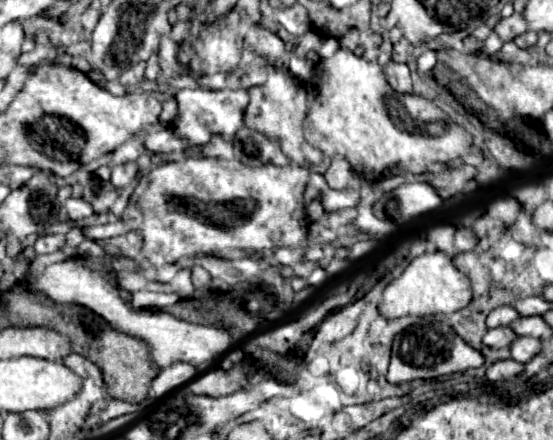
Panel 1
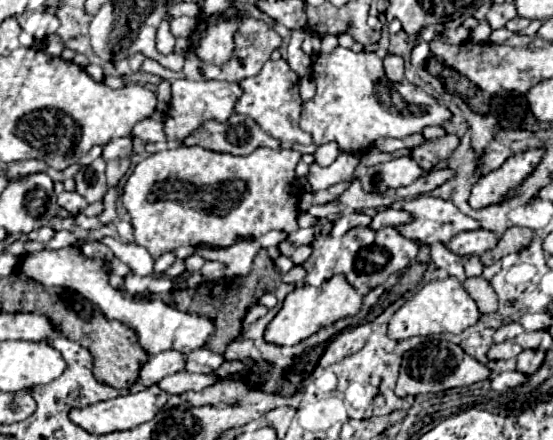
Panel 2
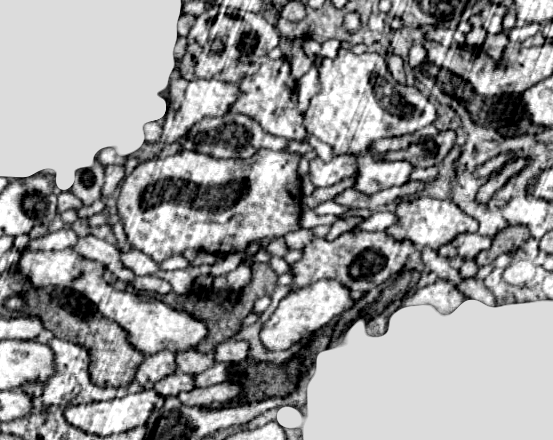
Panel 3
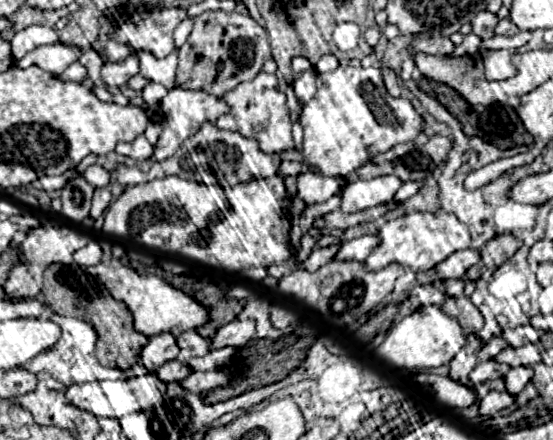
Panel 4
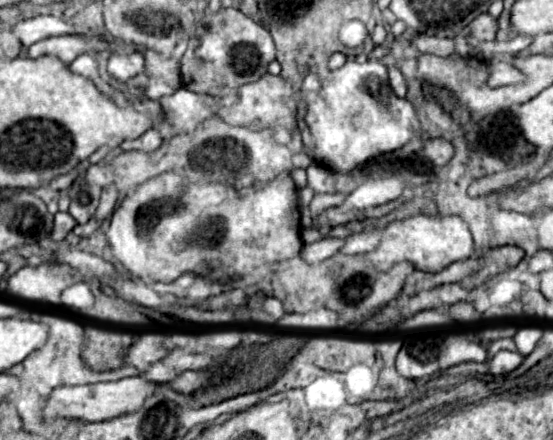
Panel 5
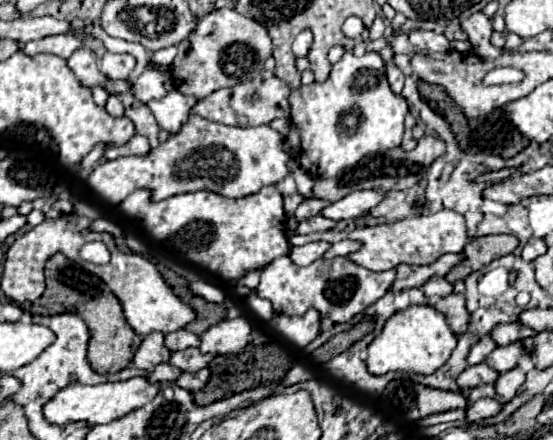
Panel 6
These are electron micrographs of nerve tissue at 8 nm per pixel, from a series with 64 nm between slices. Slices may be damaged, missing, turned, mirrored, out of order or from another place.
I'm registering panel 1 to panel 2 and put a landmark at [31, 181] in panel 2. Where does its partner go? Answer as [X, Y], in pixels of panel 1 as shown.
[34, 187]

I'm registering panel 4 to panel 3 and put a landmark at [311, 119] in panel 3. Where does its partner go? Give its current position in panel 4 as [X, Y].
[303, 135]

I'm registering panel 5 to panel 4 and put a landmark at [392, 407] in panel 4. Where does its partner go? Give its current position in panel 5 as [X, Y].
[378, 421]

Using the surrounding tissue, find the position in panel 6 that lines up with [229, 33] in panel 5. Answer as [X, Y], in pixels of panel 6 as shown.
[222, 33]

